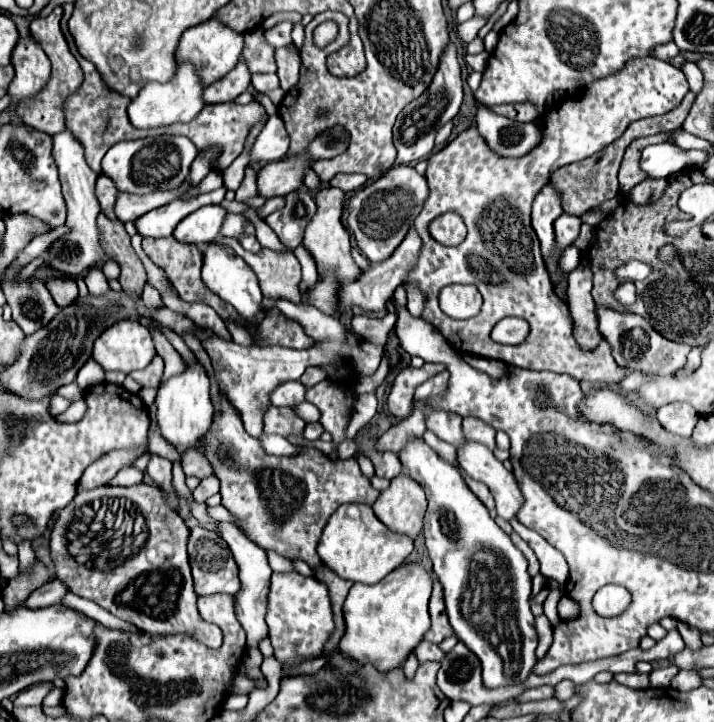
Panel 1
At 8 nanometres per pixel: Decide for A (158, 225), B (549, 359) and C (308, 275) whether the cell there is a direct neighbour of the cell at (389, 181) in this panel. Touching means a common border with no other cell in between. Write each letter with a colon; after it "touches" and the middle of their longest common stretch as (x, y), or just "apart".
A: apart
B: touches (424, 201)
C: apart

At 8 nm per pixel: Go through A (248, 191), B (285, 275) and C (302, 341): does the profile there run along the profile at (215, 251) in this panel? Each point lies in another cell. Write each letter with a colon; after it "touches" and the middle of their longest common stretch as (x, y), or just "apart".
A: apart
B: touches (245, 263)
C: touches (258, 329)

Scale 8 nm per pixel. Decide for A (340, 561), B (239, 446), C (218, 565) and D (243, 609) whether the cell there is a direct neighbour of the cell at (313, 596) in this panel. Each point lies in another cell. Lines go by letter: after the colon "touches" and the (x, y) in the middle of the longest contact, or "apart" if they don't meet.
A: apart
B: touches (331, 609)
C: apart
D: touches (266, 605)

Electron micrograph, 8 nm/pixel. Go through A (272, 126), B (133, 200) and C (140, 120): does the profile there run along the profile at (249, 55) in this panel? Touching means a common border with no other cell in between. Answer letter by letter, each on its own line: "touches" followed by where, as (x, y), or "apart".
A: apart
B: apart
C: apart

